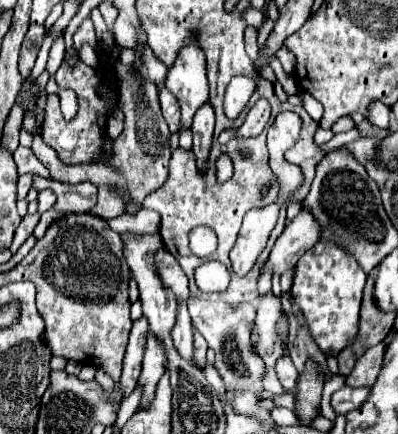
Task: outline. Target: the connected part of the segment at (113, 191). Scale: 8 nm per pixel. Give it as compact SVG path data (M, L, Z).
M117 63L115 71L117 75L123 75L119 85L119 109L125 115L125 129L113 141L111 155L107 155L105 161L93 161L87 165L63 165L57 153L49 145L45 145L37 133L33 133L33 145L31 145L35 157L49 169L51 179L67 181L67 183L89 181L99 189L99 201L91 209L91 213L103 219L113 219L117 215L123 215L127 209L125 197L129 197L131 203L139 205L145 199L145 195L159 189L167 179L169 159L171 159L171 149L169 149L171 133L161 115L157 85L151 79L147 79L143 73L135 71L131 65Z

